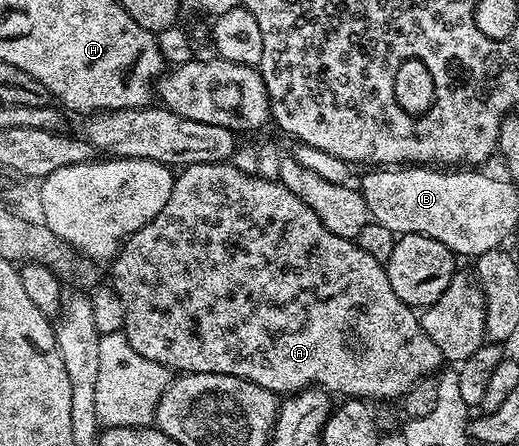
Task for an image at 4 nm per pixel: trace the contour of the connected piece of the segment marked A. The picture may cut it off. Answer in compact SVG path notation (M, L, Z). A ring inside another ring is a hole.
M229 161L185 166L176 175L170 201L166 201L158 217L124 240L118 254L111 260L112 291L120 298L120 307L124 310L122 334L130 341L130 345L134 345L142 357L150 357L150 361L158 361L173 372L233 375L271 391L277 397L295 395L297 391L323 389L336 397L365 401L399 400L408 392L410 385L414 385L414 381L435 376L445 366L445 357L438 345L426 337L426 329L422 329L420 324L420 315L403 303L394 289L390 289L390 277L385 264L370 257L370 253L361 249L359 242L343 239L328 231L315 213L281 182L261 178L256 173L247 175L234 164Z

